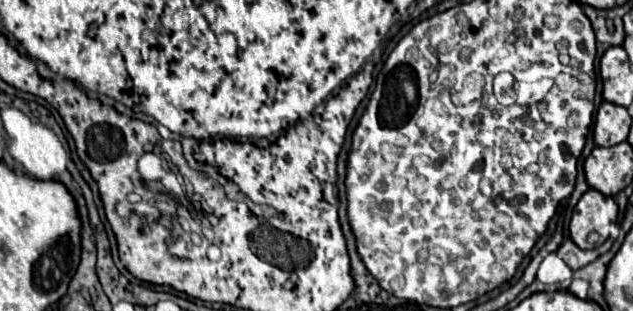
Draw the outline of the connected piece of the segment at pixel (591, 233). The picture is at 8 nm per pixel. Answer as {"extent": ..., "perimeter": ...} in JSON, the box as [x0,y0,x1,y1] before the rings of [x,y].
{"extent":[571,189,617,249],"perimeter":[[[595,189],[583,193],[571,217],[571,239],[581,249],[595,249],[609,237],[611,223],[617,221],[617,203]]]}

